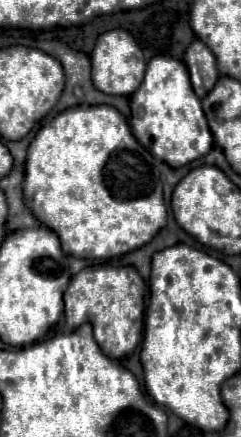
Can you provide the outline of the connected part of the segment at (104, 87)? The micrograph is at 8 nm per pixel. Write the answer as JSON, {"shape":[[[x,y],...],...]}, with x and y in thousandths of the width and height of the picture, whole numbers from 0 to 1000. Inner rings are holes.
{"shape":[[[481,64],[481,69],[432,73],[398,92],[398,105],[382,119],[382,183],[415,211],[481,215],[481,220],[548,220],[556,206],[573,206],[573,197],[589,192],[598,165],[606,165],[598,124],[523,69]]]}

